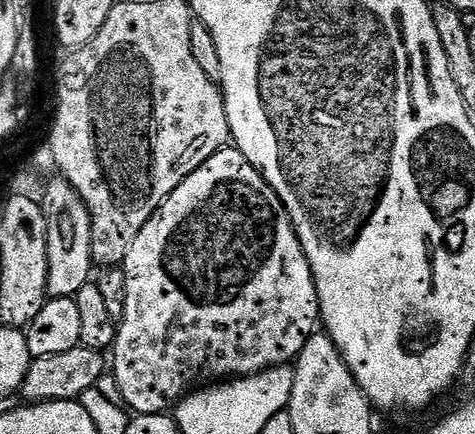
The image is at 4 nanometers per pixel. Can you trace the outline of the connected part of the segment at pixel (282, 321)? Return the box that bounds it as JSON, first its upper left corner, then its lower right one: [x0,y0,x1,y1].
[112,149,319,416]

